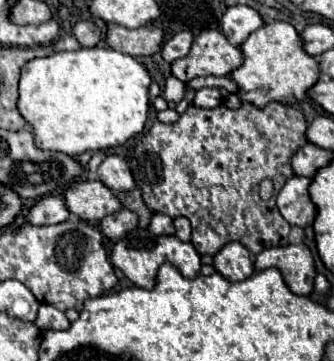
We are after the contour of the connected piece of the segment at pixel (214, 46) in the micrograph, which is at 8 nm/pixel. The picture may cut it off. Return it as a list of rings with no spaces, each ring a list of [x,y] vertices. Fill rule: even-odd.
[[[204,30],[194,38],[188,56],[172,62],[172,74],[182,82],[210,74],[228,76],[240,62],[238,46],[232,46],[220,30]]]

